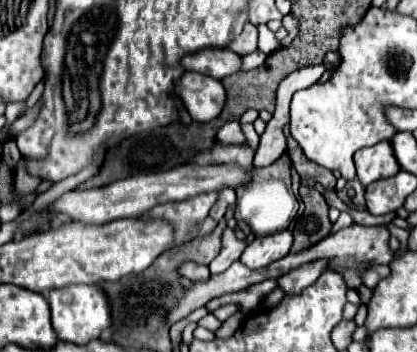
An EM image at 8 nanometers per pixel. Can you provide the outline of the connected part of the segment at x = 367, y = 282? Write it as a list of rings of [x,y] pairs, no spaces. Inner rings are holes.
[[[376,264],[376,266],[370,266],[368,270],[364,270],[362,280],[364,280],[364,286],[376,288],[376,284],[386,276],[390,276],[390,266],[378,266]]]

